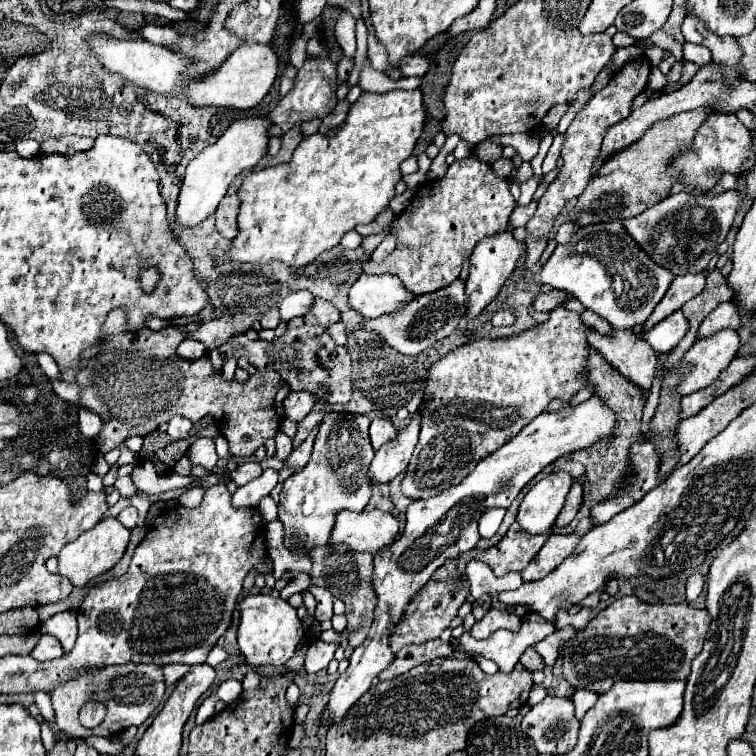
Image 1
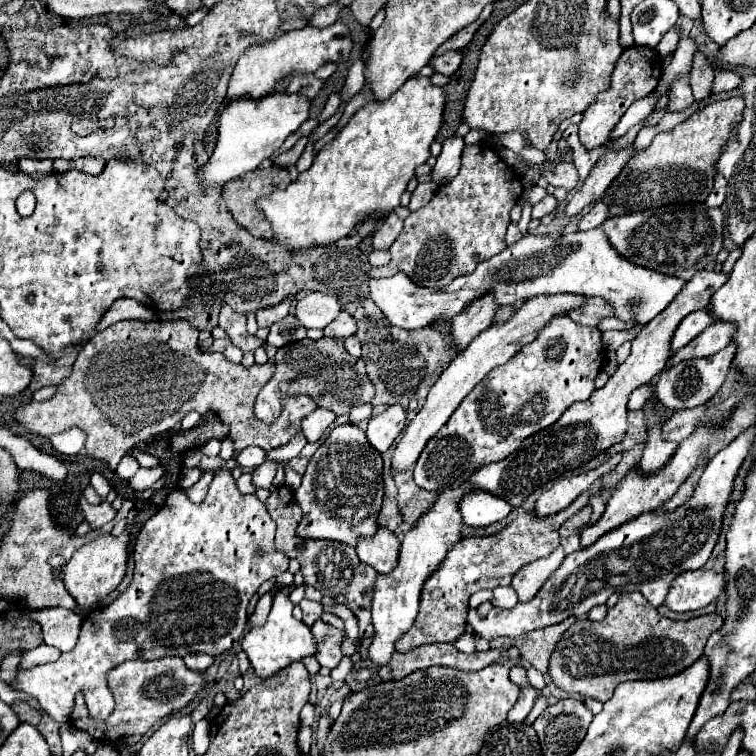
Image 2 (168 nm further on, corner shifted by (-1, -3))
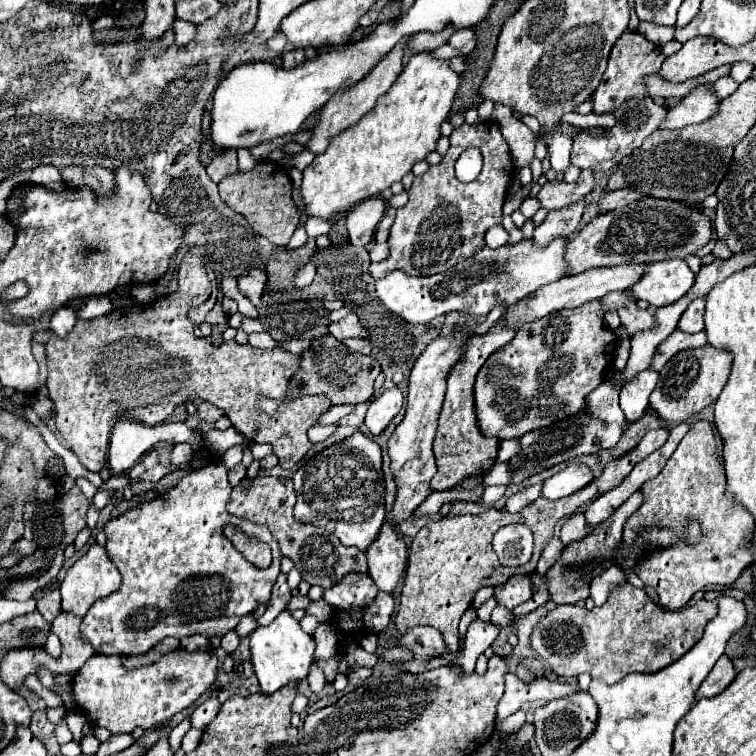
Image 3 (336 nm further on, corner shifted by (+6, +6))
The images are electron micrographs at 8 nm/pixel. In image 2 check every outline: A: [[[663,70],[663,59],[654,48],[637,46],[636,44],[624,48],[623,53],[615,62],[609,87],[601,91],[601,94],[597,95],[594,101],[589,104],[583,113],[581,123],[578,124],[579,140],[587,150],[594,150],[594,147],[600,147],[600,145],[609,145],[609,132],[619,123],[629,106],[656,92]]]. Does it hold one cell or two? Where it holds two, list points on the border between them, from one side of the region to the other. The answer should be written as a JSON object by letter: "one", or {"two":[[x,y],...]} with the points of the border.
{"A":"one"}

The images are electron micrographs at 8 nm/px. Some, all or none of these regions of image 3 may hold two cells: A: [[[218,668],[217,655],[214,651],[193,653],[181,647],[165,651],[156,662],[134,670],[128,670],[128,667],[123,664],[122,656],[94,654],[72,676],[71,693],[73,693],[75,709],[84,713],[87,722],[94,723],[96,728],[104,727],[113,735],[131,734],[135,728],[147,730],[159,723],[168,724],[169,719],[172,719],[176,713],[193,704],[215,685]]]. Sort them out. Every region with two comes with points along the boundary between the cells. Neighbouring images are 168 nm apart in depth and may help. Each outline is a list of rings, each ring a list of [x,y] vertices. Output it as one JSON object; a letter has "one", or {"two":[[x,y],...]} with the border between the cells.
{"A":"one"}

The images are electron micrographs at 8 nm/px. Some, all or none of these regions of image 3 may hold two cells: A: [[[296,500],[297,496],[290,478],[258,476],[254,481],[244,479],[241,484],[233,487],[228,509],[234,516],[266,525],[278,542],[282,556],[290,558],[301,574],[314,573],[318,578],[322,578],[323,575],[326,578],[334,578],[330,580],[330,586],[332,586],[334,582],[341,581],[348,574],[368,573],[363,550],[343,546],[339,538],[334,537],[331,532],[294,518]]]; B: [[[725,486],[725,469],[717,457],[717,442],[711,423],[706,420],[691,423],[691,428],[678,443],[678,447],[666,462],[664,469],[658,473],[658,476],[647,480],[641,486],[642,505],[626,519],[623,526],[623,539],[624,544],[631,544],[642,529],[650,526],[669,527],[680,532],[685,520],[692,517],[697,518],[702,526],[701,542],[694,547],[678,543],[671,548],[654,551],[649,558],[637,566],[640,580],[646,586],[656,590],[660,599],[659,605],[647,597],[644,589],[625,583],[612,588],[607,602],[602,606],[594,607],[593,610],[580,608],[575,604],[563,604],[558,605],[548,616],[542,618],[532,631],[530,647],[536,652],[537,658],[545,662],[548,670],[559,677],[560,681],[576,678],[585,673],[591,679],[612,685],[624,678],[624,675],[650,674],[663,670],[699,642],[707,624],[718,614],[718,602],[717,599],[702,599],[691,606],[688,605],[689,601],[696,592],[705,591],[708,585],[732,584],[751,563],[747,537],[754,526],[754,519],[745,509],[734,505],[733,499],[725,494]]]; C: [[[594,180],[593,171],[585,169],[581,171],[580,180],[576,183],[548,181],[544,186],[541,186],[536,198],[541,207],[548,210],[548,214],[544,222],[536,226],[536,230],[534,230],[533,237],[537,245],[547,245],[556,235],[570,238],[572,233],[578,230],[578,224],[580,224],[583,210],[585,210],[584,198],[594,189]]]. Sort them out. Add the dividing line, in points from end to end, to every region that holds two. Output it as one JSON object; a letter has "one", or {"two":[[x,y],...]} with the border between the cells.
{"A":"one","B":{"two":[[659,605],[668,610],[676,610],[687,606]]},"C":{"two":[[583,199],[578,198],[575,201],[548,211]]}}

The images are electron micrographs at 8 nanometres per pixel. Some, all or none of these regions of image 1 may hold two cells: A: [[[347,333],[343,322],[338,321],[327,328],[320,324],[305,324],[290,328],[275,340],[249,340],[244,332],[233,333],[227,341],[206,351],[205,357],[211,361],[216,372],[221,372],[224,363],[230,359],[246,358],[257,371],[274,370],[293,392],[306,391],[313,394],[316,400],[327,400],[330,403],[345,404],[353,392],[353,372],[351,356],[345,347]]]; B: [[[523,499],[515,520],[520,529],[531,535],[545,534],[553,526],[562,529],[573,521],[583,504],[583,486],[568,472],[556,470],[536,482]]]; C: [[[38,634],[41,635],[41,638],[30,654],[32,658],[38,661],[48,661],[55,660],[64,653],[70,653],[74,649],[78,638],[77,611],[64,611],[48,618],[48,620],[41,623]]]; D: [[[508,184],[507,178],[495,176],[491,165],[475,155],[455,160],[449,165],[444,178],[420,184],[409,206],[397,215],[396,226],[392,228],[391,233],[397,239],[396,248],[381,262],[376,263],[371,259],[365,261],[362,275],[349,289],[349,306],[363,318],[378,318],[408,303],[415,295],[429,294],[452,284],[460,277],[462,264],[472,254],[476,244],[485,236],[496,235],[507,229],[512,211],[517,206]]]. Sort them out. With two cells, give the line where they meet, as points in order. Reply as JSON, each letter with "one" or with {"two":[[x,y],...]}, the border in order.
{"A":{"two":[[326,328],[325,331],[331,339],[335,343],[344,346]]},"B":{"two":[[575,479],[565,495],[563,505],[559,509],[554,525]]},"C":{"two":[[41,635],[44,633],[53,635],[65,652]]},"D":{"two":[[363,273],[390,273],[408,291],[415,294]]}}

